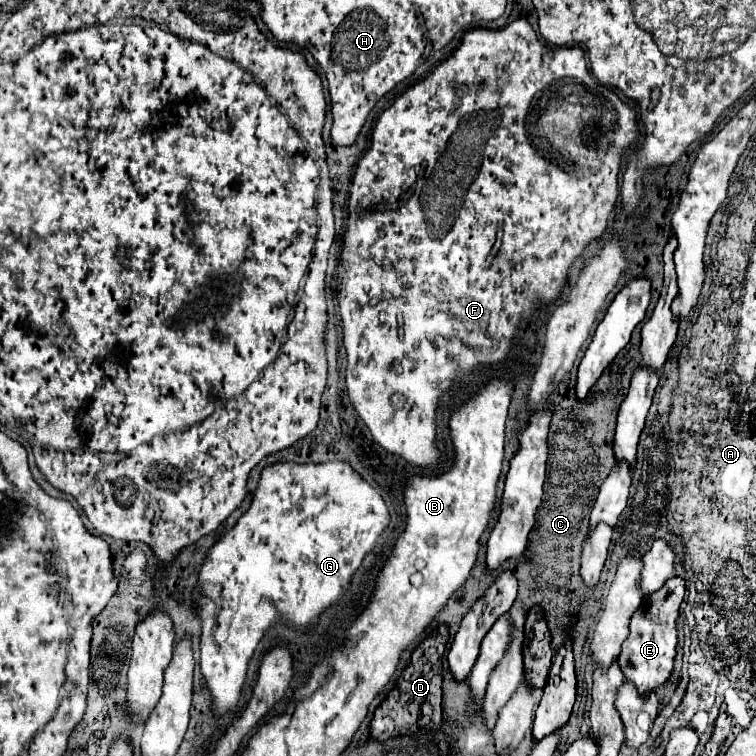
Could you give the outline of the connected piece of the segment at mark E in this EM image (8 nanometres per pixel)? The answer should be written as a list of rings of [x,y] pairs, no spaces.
[[[673,576],[665,582],[661,590],[651,594],[639,610],[631,618],[631,634],[623,642],[623,650],[617,658],[619,668],[623,670],[623,676],[627,682],[631,682],[639,696],[647,696],[657,686],[665,684],[673,672],[673,658],[675,658],[675,646],[677,646],[677,628],[675,620],[679,616],[679,606],[685,596],[685,580]]]

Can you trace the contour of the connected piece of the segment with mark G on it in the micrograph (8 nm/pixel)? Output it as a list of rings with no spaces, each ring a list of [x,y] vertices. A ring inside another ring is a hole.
[[[339,460],[339,462],[325,462],[325,464],[273,464],[273,466],[267,466],[261,472],[259,488],[255,492],[251,508],[237,520],[237,524],[233,526],[231,532],[227,532],[219,542],[213,544],[213,548],[207,554],[207,560],[205,560],[201,572],[199,572],[199,590],[203,590],[205,594],[193,594],[193,598],[199,602],[199,618],[201,618],[201,626],[203,626],[203,632],[201,632],[201,672],[203,672],[207,686],[213,694],[213,706],[211,708],[213,708],[215,714],[223,714],[237,704],[243,682],[245,682],[247,664],[249,664],[253,650],[259,644],[263,632],[271,624],[275,624],[279,618],[285,618],[297,630],[307,632],[317,622],[319,614],[325,608],[329,608],[331,604],[335,604],[343,596],[343,592],[349,588],[353,572],[361,566],[365,554],[373,550],[379,534],[387,528],[387,524],[389,524],[389,512],[387,512],[383,498],[347,462]]]

